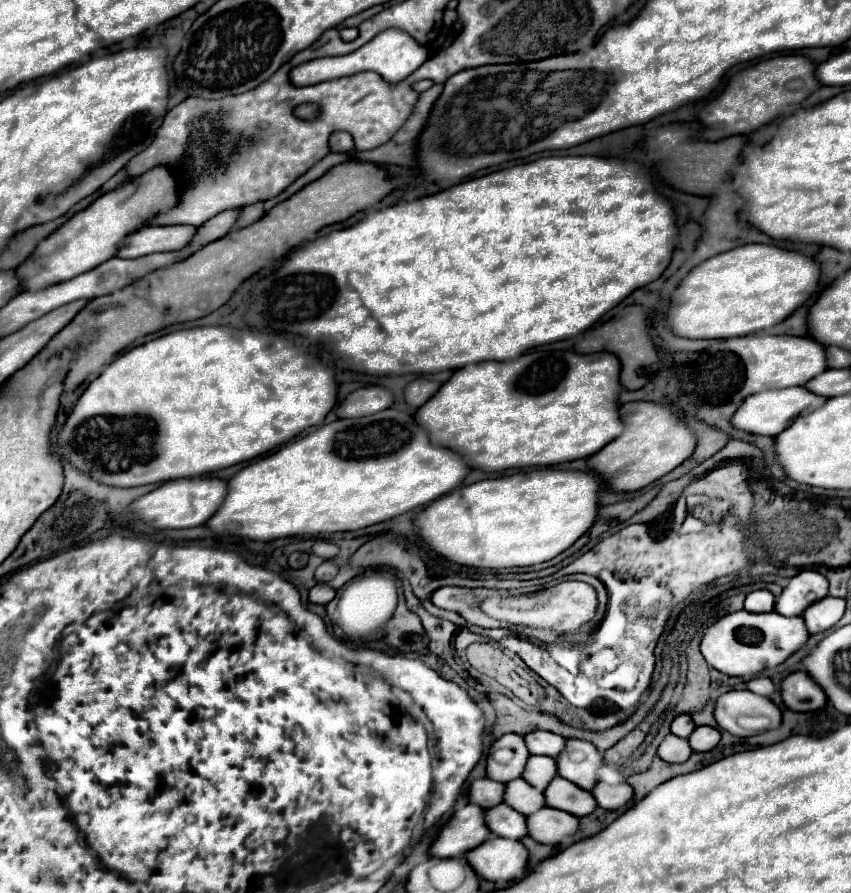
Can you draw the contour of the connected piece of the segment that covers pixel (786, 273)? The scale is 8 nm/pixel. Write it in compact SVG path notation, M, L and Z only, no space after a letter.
M744 244L702 262L682 280L668 312L668 326L684 338L748 336L780 324L808 302L818 278L818 264L796 250Z

